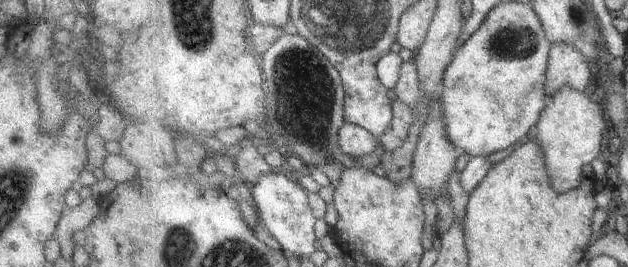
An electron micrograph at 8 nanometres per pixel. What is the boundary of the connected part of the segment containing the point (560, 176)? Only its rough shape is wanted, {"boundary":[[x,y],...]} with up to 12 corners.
{"boundary":[[573,87],[554,96],[537,140],[558,192],[580,188],[612,131]]}

